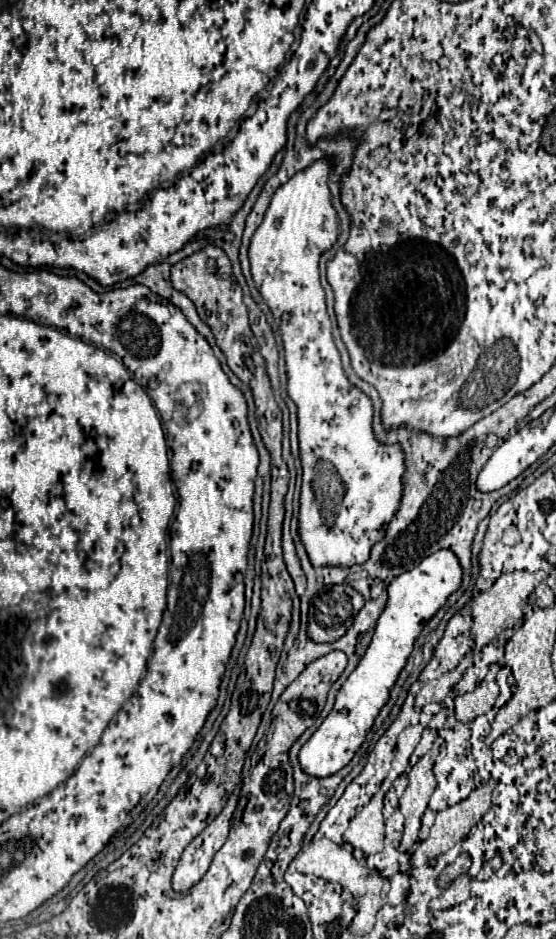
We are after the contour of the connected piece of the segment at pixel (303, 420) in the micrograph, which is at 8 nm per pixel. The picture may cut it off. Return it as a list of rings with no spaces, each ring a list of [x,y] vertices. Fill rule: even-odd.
[[[323,157],[323,159],[317,159],[313,165],[309,165],[307,169],[295,173],[287,183],[283,183],[275,195],[271,197],[271,203],[265,211],[265,217],[263,217],[263,223],[257,227],[253,239],[251,239],[251,245],[249,245],[249,261],[251,261],[251,275],[253,275],[253,281],[263,297],[263,301],[267,303],[267,307],[271,309],[273,313],[273,319],[279,327],[279,333],[283,337],[283,347],[285,347],[285,363],[287,363],[287,393],[289,397],[293,399],[293,403],[297,405],[297,417],[299,417],[299,451],[301,451],[301,465],[303,465],[303,487],[301,487],[301,499],[299,499],[299,537],[301,537],[301,543],[305,545],[305,551],[309,555],[309,561],[313,567],[351,567],[351,565],[357,565],[357,563],[365,563],[371,555],[371,549],[375,543],[379,543],[383,537],[385,537],[385,529],[387,525],[391,523],[391,519],[395,517],[395,513],[399,511],[399,505],[401,505],[401,497],[403,497],[403,475],[405,475],[405,453],[403,453],[403,447],[399,443],[393,443],[393,445],[385,445],[377,439],[375,431],[373,431],[373,403],[371,399],[355,385],[349,383],[343,367],[341,367],[341,357],[339,357],[339,351],[333,343],[333,335],[331,335],[331,321],[329,321],[329,315],[327,315],[327,309],[325,309],[325,291],[321,287],[321,281],[319,281],[319,257],[333,247],[333,243],[337,241],[339,233],[341,233],[341,221],[337,217],[337,211],[331,203],[331,191],[329,191],[329,173],[333,171],[333,163]]]

